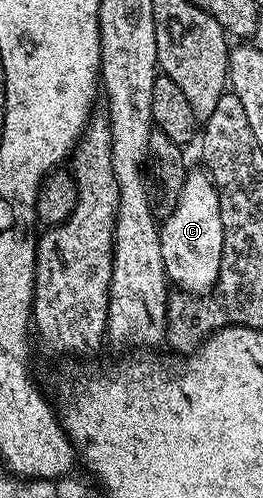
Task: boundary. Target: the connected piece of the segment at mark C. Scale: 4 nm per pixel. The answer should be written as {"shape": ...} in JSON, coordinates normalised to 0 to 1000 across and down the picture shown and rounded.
{"shape":[[[719,341],[707,371],[692,371],[692,390],[677,394],[677,412],[662,412],[662,428],[605,450],[616,524],[639,566],[688,586],[719,588],[798,586],[833,556],[848,508],[852,464],[833,388],[791,343],[757,341]]]}

